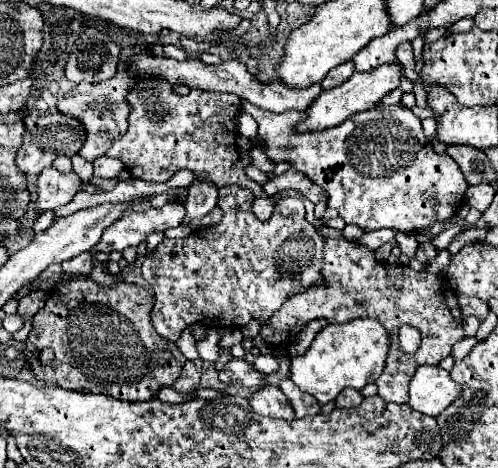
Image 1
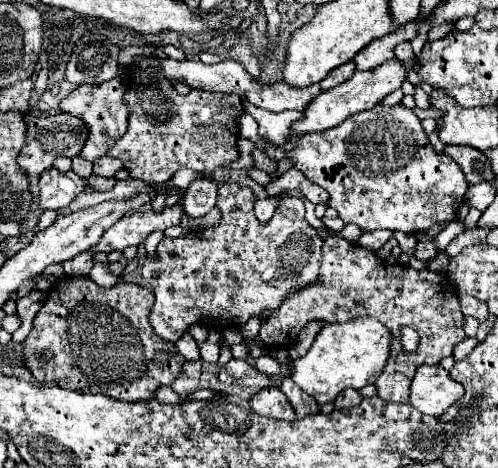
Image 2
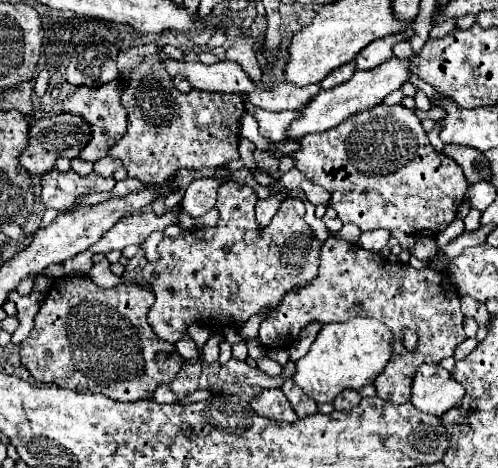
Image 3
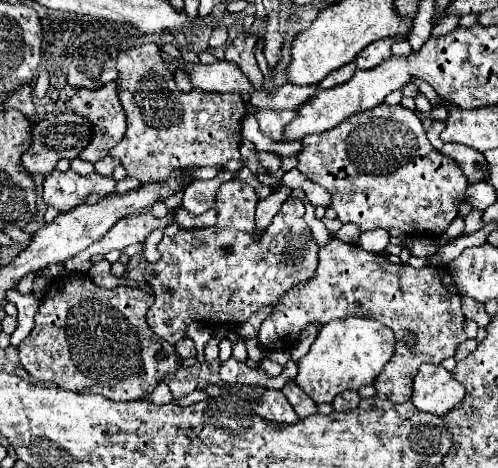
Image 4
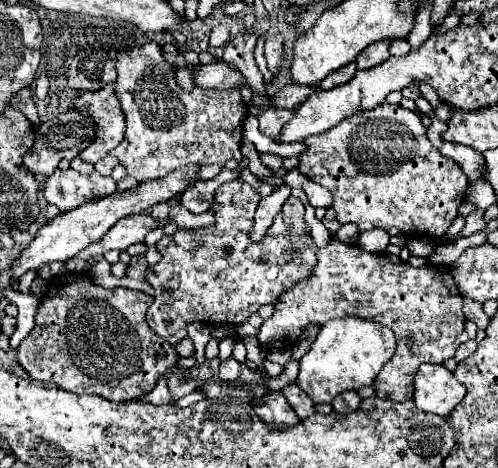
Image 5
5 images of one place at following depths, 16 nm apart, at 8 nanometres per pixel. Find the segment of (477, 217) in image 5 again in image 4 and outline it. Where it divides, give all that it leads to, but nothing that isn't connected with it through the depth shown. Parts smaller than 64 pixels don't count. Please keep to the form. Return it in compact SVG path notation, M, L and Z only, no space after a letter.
M472 210L466 218L464 218L464 222L466 222L466 228L464 228L464 234L468 234L468 232L476 232L476 230L480 230L482 228L482 210Z

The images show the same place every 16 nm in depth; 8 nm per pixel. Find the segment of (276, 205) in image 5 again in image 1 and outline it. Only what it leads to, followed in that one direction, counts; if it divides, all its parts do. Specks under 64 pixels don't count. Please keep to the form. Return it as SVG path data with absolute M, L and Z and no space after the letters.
M256 198L254 202L252 202L252 212L254 212L254 216L258 216L258 220L266 220L266 216L268 214L272 214L272 208L274 208L274 202L270 202L268 198Z

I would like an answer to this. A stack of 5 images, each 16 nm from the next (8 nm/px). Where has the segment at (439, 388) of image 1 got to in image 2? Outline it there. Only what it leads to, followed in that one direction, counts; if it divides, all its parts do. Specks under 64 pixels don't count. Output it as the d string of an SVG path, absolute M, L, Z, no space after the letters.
M420 366L410 384L410 402L416 410L430 416L440 416L448 406L452 406L464 388L450 378L440 366Z

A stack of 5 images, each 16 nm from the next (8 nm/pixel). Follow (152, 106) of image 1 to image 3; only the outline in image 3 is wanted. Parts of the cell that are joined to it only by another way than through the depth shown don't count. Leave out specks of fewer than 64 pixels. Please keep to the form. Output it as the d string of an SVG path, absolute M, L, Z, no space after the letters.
M156 44L132 46L120 50L118 70L124 78L124 106L128 108L128 130L124 138L110 148L108 156L122 160L128 176L138 178L146 184L164 184L176 170L216 170L215 178L230 174L229 181L248 184L258 198L266 198L266 186L260 186L248 168L230 171L226 162L238 160L238 140L240 140L240 116L244 114L244 102L236 94L218 94L192 90L190 94L180 94L172 80L164 76L160 68L160 56Z

